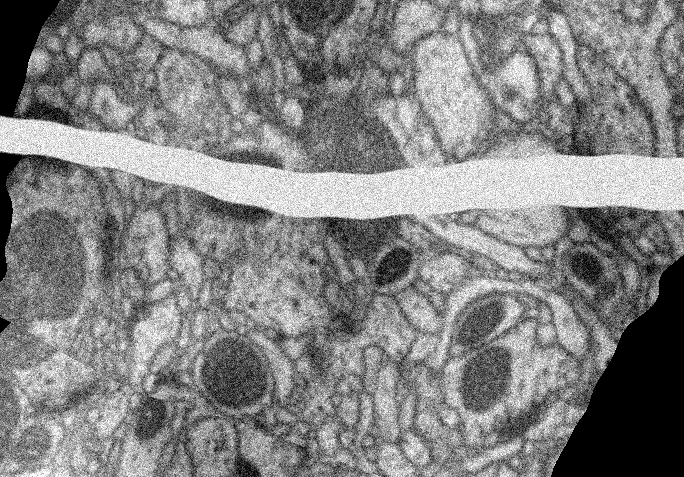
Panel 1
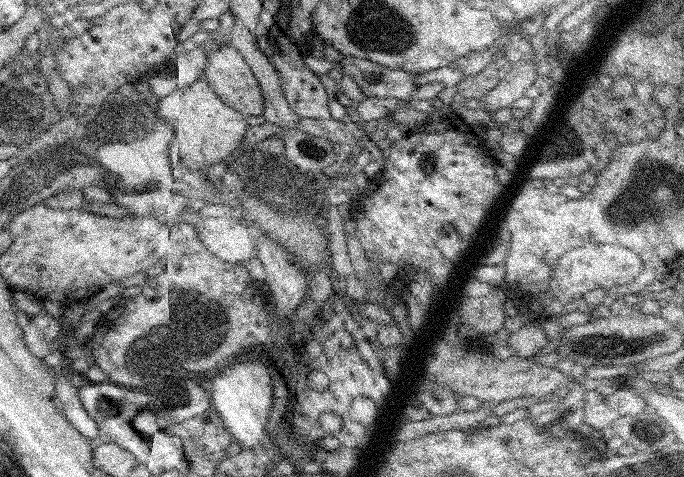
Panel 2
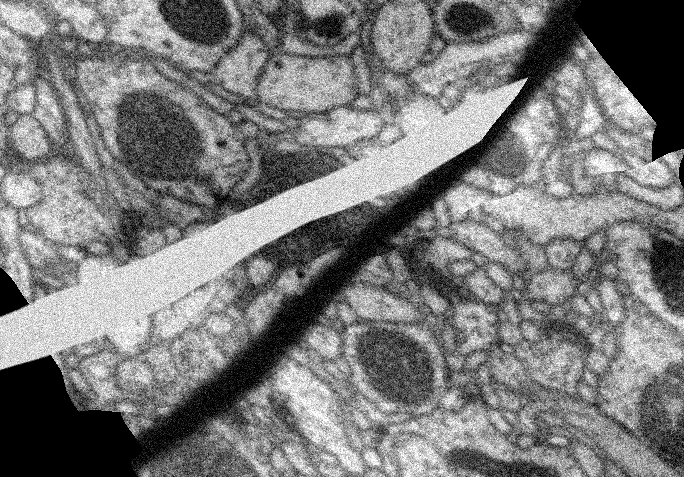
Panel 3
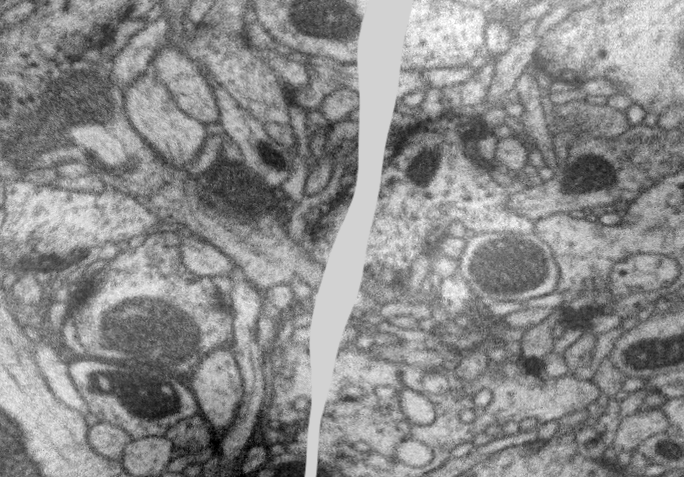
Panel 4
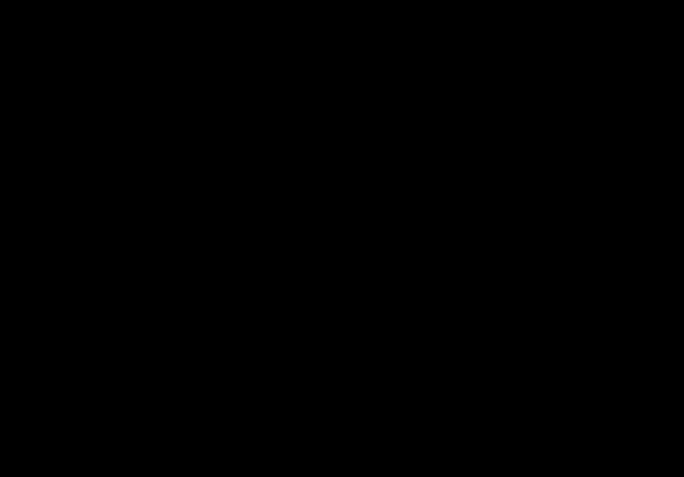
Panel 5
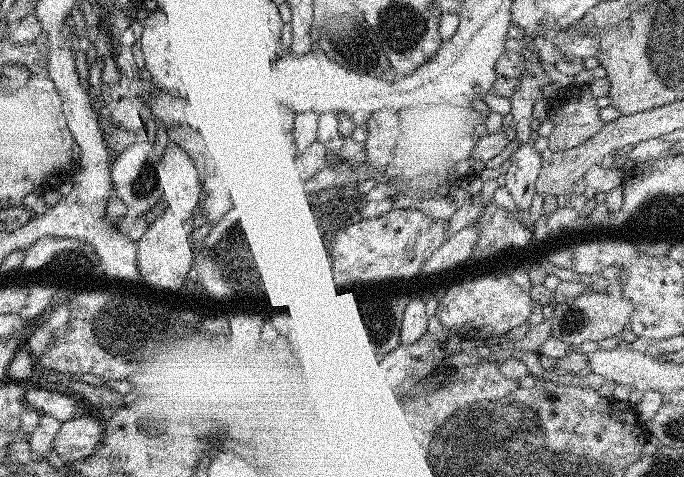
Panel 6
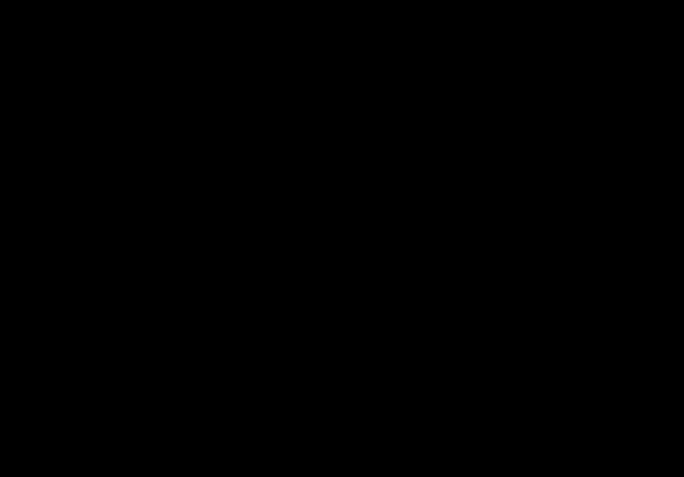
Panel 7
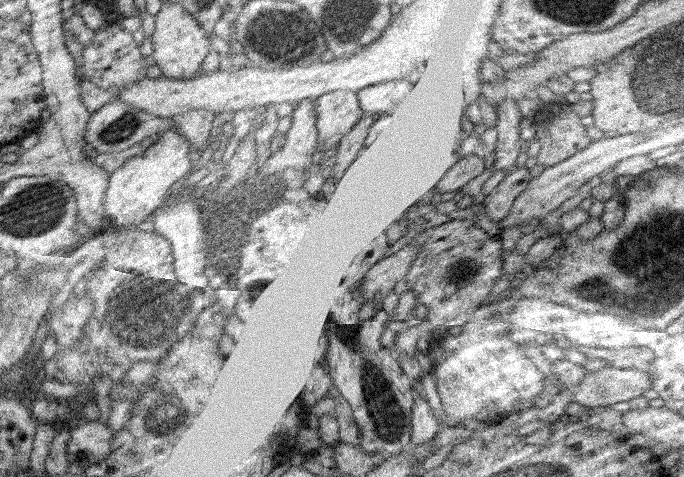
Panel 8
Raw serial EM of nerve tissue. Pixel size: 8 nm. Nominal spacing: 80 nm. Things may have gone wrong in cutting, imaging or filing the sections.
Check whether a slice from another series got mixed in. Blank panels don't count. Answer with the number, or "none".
none

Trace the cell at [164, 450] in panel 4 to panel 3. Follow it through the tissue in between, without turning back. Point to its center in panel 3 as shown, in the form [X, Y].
[19, 191]

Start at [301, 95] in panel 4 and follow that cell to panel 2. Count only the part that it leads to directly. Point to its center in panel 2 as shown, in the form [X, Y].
[376, 82]

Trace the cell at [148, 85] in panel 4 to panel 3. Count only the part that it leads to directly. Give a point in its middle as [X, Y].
[293, 84]

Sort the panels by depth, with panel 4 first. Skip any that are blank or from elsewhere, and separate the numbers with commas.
4, 2, 1, 3, 6, 8

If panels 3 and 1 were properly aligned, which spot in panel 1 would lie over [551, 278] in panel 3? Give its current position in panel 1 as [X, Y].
[391, 454]

